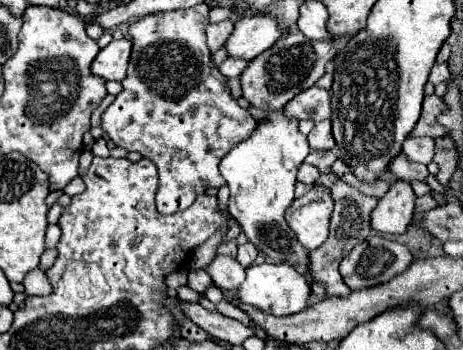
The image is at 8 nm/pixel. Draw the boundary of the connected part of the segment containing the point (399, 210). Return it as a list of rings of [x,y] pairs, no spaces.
[[[395,182],[371,212],[371,226],[381,234],[403,234],[411,224],[415,194],[407,182]]]

